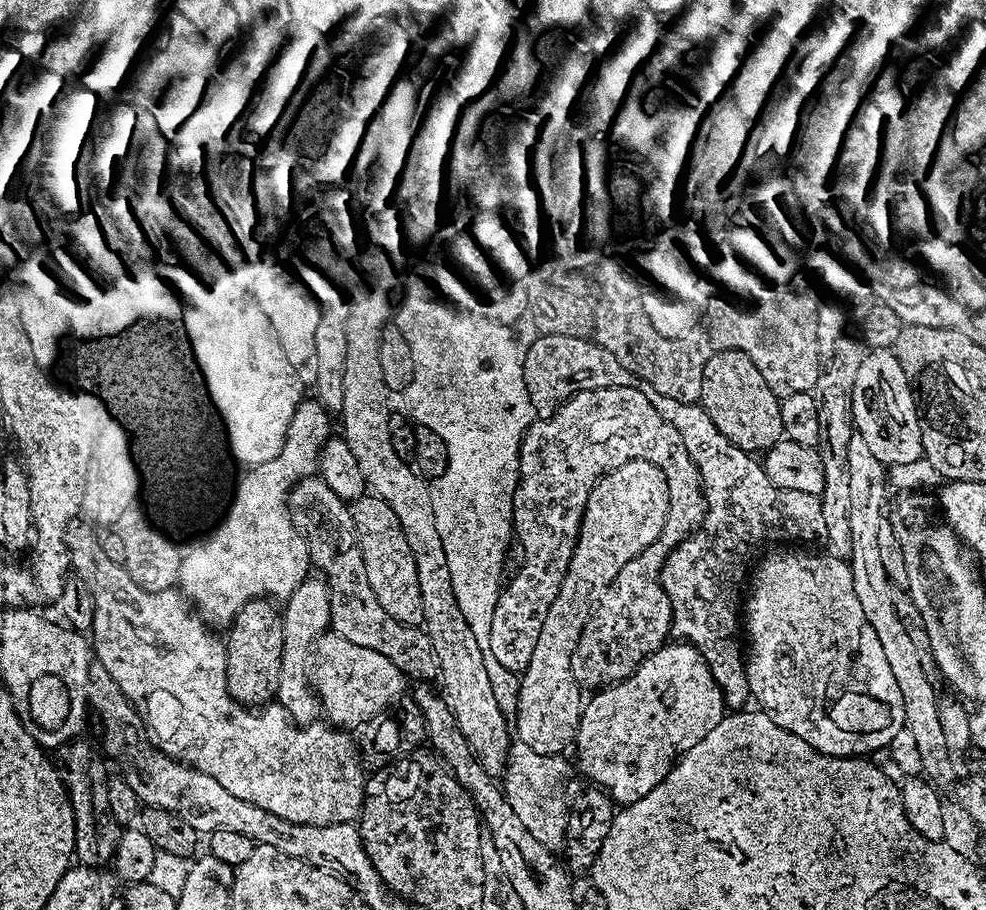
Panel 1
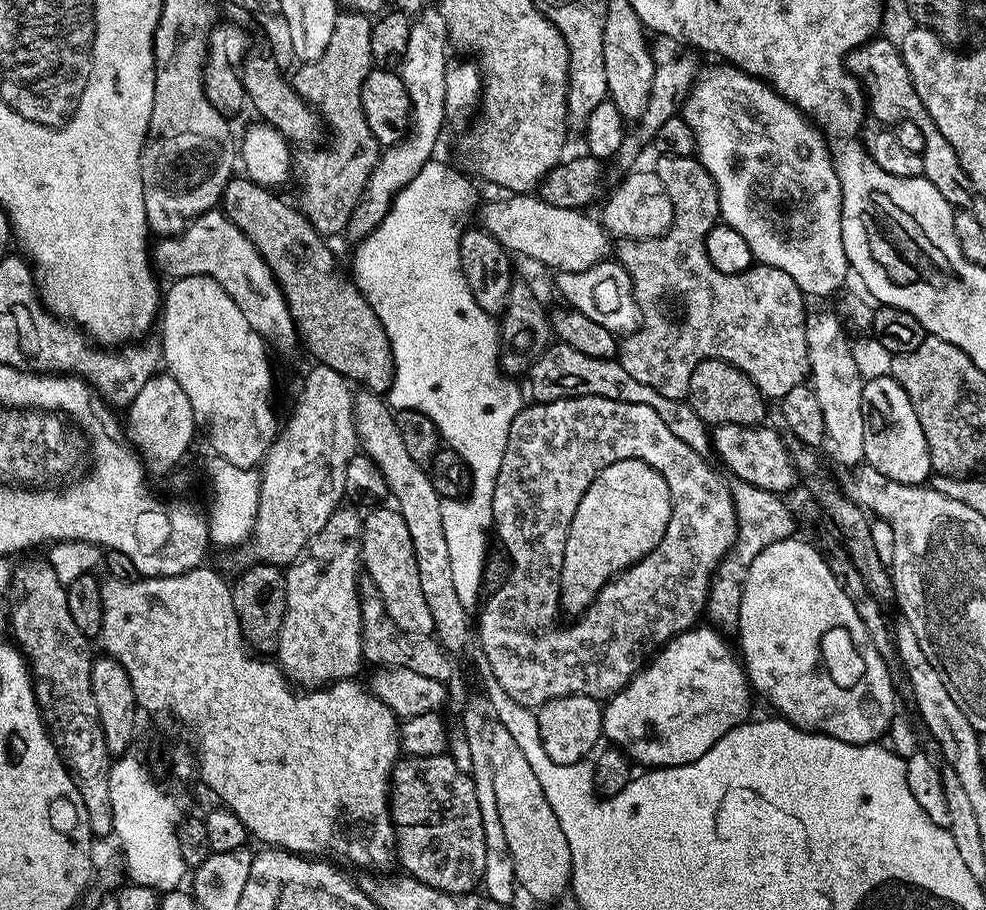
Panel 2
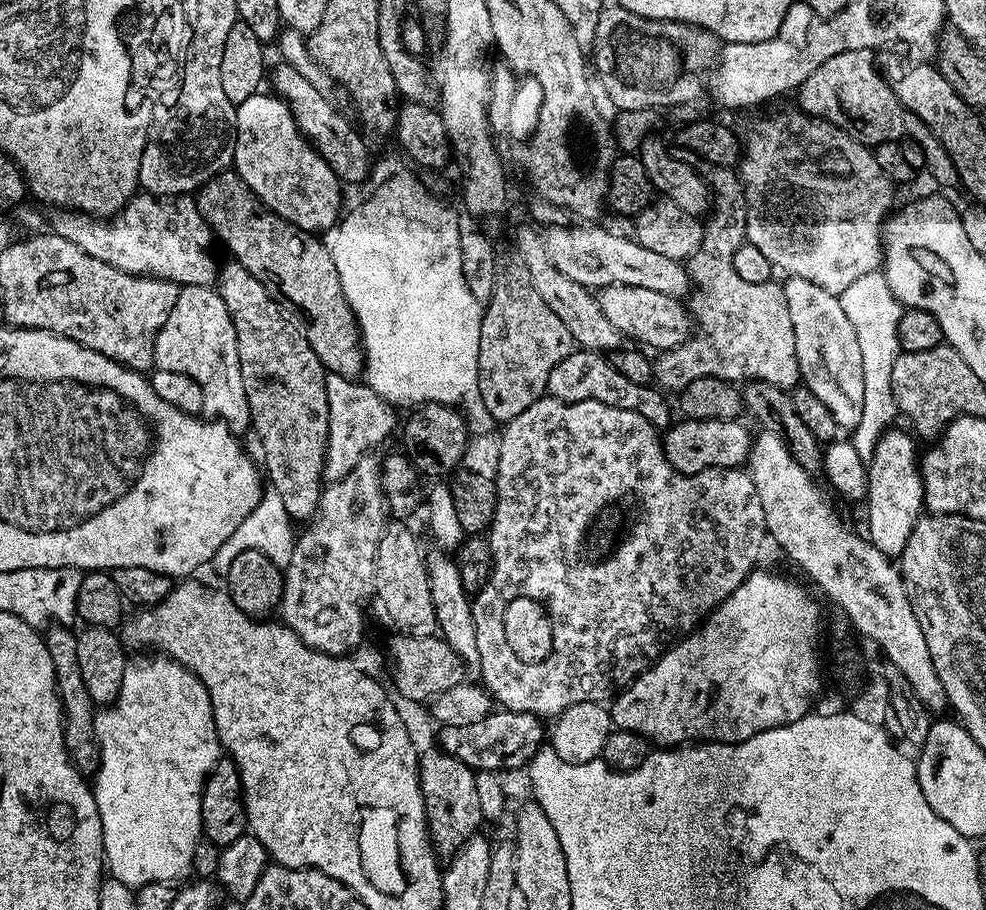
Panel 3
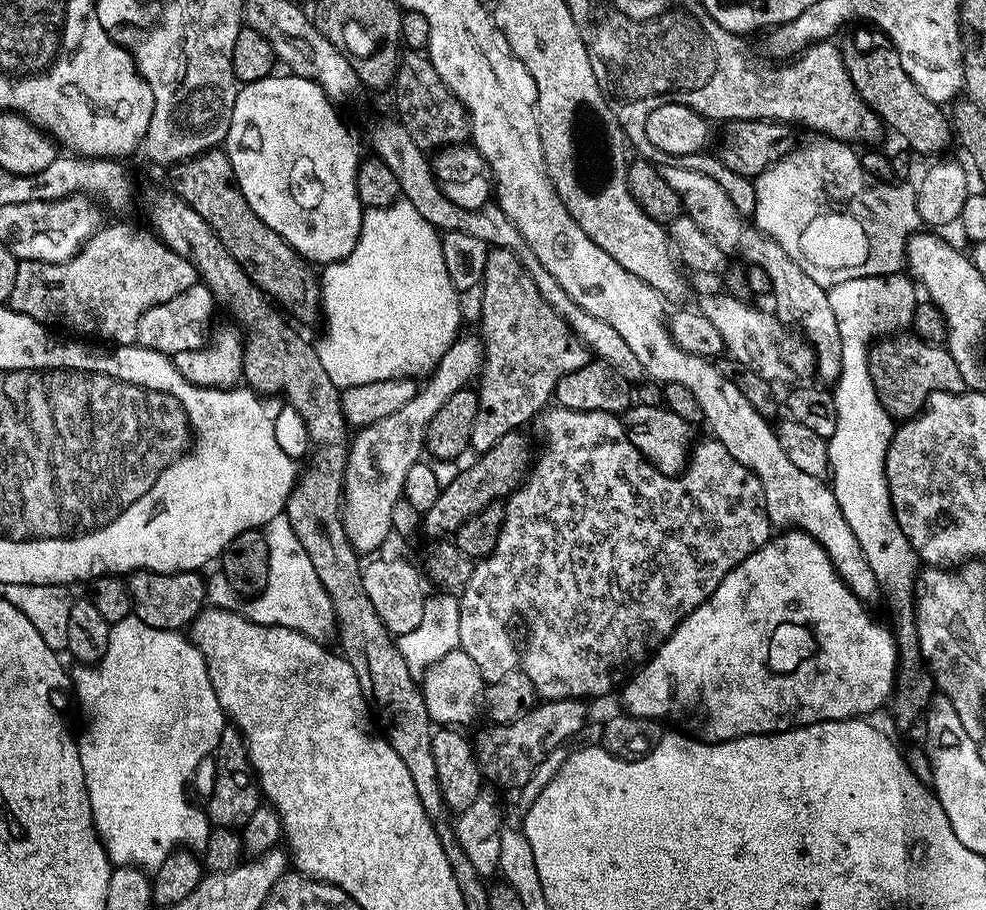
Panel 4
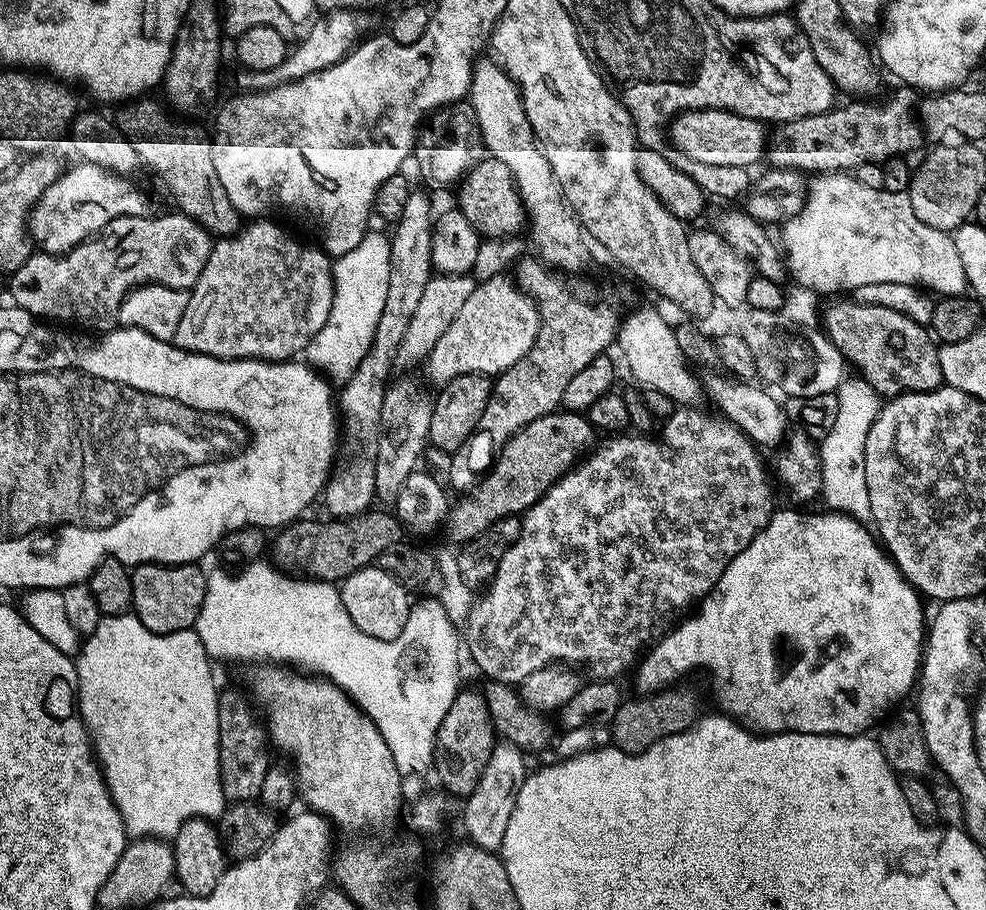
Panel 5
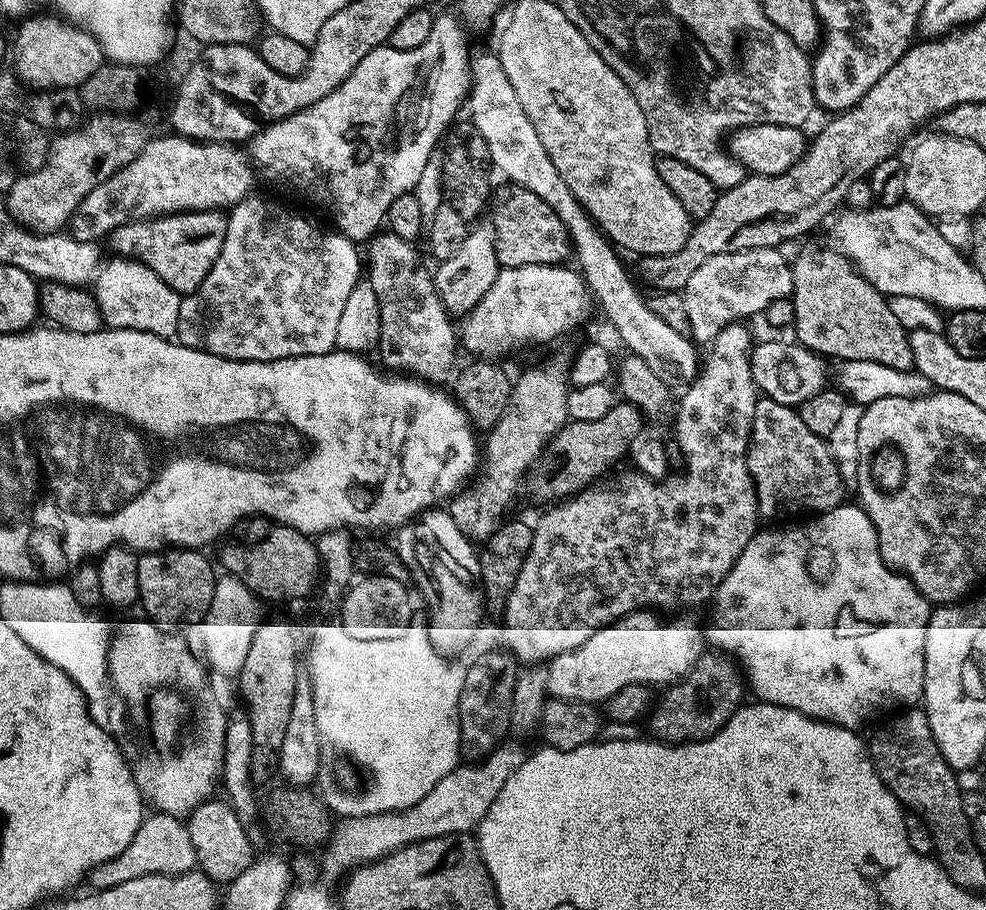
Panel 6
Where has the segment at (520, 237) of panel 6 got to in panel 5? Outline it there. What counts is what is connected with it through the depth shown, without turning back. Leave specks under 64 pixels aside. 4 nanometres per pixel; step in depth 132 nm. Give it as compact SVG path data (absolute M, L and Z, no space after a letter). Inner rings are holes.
M488 154L478 166L474 166L458 185L460 204L458 210L470 218L470 222L480 231L484 238L515 237L526 224L524 203L520 197L518 186L514 182L514 174L510 174L510 166L499 160L497 156Z

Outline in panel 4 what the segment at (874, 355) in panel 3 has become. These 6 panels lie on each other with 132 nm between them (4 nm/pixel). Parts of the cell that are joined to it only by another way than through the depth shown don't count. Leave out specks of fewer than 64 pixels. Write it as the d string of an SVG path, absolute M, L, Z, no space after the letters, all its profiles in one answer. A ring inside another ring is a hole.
M903 271L895 272L894 274L886 274L885 276L867 276L866 278L850 278L846 282L838 282L833 288L827 289L830 300L830 310L834 310L834 322L838 322L838 338L844 344L842 350L842 370L840 377L834 382L834 395L836 397L836 413L838 414L838 426L834 426L834 434L827 437L829 464L828 471L830 473L830 487L834 498L838 502L838 510L842 510L842 518L846 518L846 522L850 525L850 530L854 530L854 538L858 538L858 546L862 546L862 554L866 558L866 562L870 562L870 570L874 570L874 578L880 584L880 592L882 596L888 599L888 608L892 611L892 621L890 627L896 638L896 684L892 687L892 699L890 701L890 709L892 708L892 716L896 719L896 724L900 728L912 728L921 723L922 717L928 711L929 704L932 703L934 695L934 685L932 682L932 675L928 672L928 666L924 663L922 658L922 646L918 646L918 622L916 621L916 577L918 575L918 552L917 549L912 547L912 544L906 538L906 534L902 534L902 526L898 526L896 515L892 509L890 502L890 490L886 482L886 472L884 470L884 463L886 462L886 454L888 447L892 441L892 433L894 431L894 420L891 418L883 408L882 402L878 398L878 394L874 390L874 382L871 380L870 370L868 369L868 351L870 345L877 338L889 337L893 334L899 333L901 330L907 329L912 323L914 318L914 310L918 303L917 285L914 283L912 276L905 274Z

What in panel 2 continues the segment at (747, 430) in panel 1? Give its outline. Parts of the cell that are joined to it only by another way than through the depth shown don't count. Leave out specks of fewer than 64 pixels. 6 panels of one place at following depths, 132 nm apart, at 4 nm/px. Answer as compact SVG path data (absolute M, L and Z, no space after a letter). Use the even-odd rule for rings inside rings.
M704 360L690 376L686 403L709 426L737 424L747 428L763 425L766 397L760 387L742 370L724 360Z

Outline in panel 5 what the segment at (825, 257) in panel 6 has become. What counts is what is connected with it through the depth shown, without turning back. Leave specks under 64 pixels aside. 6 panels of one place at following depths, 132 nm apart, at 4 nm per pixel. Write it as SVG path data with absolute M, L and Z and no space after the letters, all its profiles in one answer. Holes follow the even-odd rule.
M852 298L837 300L840 301L822 312L826 335L860 376L868 372L863 379L880 397L892 392L892 376L896 376L892 368L912 368L912 376L916 376L916 356L924 352L925 325L916 324L886 306L861 304Z

